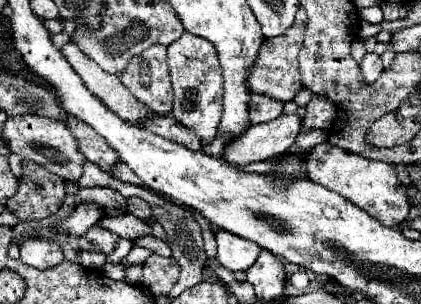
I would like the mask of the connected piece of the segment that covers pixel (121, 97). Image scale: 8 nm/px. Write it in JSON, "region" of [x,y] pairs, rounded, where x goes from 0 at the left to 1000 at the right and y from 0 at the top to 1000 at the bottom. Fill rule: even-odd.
{"region":[[[173,138],[150,151],[150,184],[159,191],[159,204],[173,217],[173,230],[192,250],[197,276],[278,382],[287,382],[292,395],[302,395],[302,408],[325,408],[325,395],[335,395],[340,382],[359,382],[354,355],[340,355],[340,342],[330,342],[321,329],[321,316],[311,316],[311,303],[302,303],[302,289],[292,289],[283,250],[273,243],[254,243],[245,237],[211,184],[202,184]]]}

